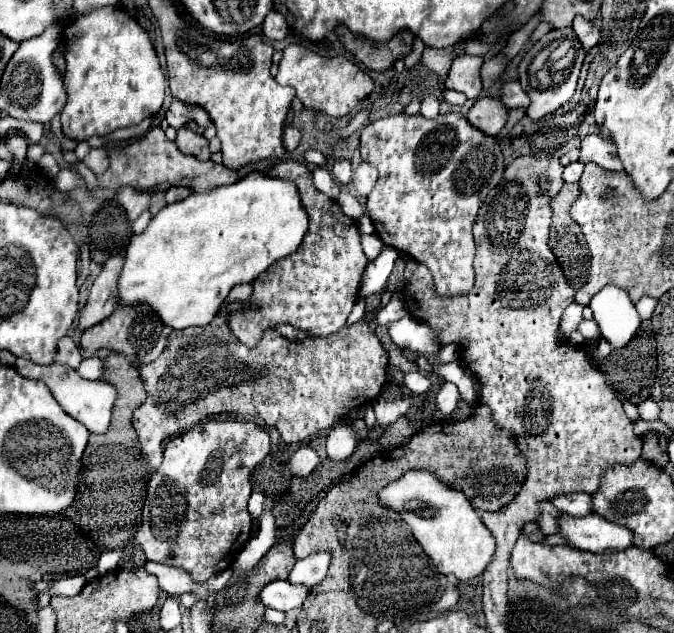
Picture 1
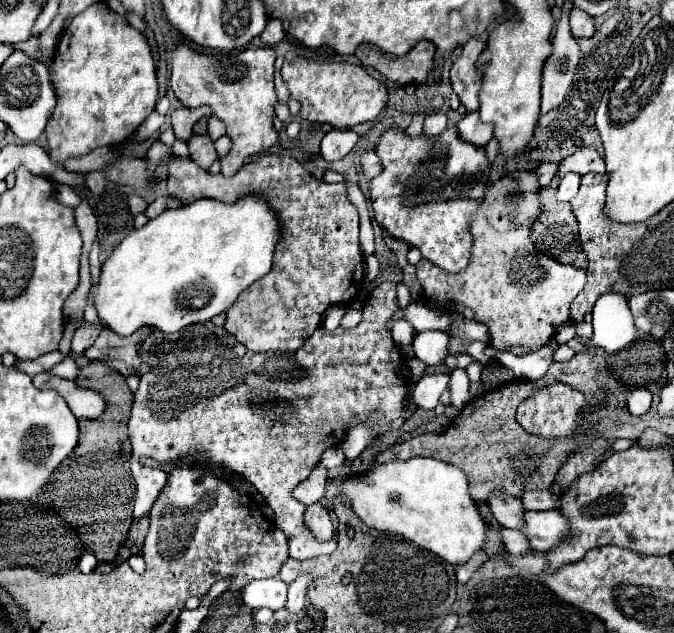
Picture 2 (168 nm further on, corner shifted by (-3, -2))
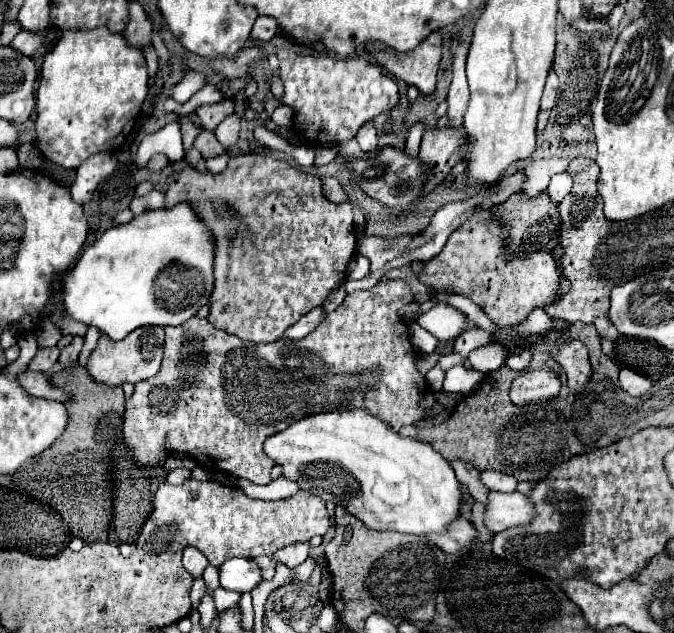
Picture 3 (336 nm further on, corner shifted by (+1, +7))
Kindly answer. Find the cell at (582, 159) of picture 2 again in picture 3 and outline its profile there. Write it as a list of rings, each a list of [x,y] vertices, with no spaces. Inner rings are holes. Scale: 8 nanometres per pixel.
[[[549,158],[549,160],[535,160],[525,168],[525,182],[521,190],[529,196],[535,198],[541,192],[547,190],[547,184],[551,176],[565,172],[569,166],[569,158]]]

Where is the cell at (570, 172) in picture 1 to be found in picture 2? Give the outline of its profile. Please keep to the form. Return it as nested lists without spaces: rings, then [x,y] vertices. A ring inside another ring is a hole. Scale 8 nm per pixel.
[[[567,173],[567,175],[561,179],[559,191],[557,191],[557,199],[559,199],[559,201],[571,201],[573,195],[577,193],[577,189],[579,189],[579,183],[581,183],[581,175],[577,175],[577,173]]]

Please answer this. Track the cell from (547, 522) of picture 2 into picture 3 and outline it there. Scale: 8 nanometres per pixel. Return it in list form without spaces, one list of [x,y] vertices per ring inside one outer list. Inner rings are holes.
[[[489,492],[489,502],[485,504],[485,526],[491,534],[497,534],[501,530],[507,530],[511,526],[519,526],[519,524],[527,524],[533,514],[535,514],[535,506],[525,500],[525,494],[519,492],[511,492],[511,494],[503,494],[503,492]]]

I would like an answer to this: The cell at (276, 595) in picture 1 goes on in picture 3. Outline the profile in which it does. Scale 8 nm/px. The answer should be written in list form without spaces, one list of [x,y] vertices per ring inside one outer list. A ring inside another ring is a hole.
[[[231,558],[221,564],[219,572],[219,584],[225,590],[235,592],[251,592],[261,582],[261,570],[255,564],[255,560],[245,558]]]

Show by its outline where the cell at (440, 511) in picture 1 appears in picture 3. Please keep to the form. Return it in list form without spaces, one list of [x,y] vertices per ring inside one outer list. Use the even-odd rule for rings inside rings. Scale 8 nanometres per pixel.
[[[333,410],[311,414],[297,420],[293,426],[269,436],[263,444],[263,452],[275,466],[281,466],[281,476],[299,484],[301,490],[313,492],[325,502],[339,504],[357,516],[365,526],[373,530],[395,530],[401,534],[429,534],[445,532],[447,524],[459,516],[461,490],[451,464],[433,450],[433,446],[403,438],[391,426],[369,414],[367,410]]]

